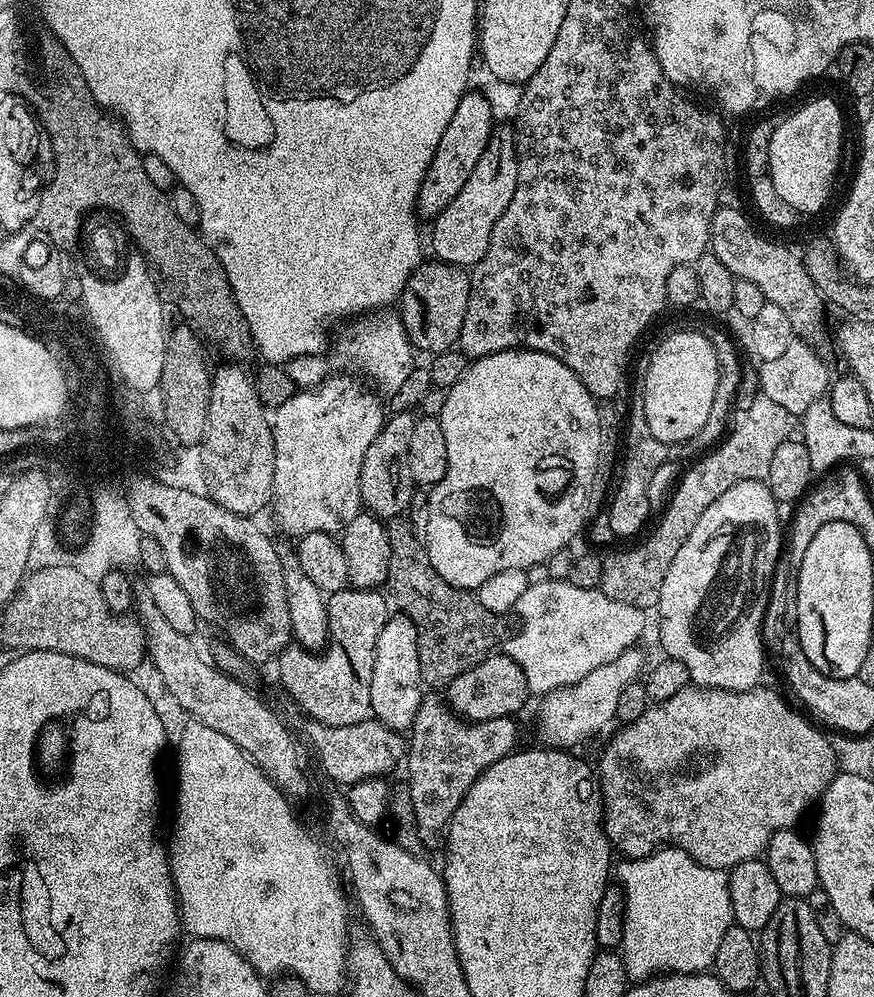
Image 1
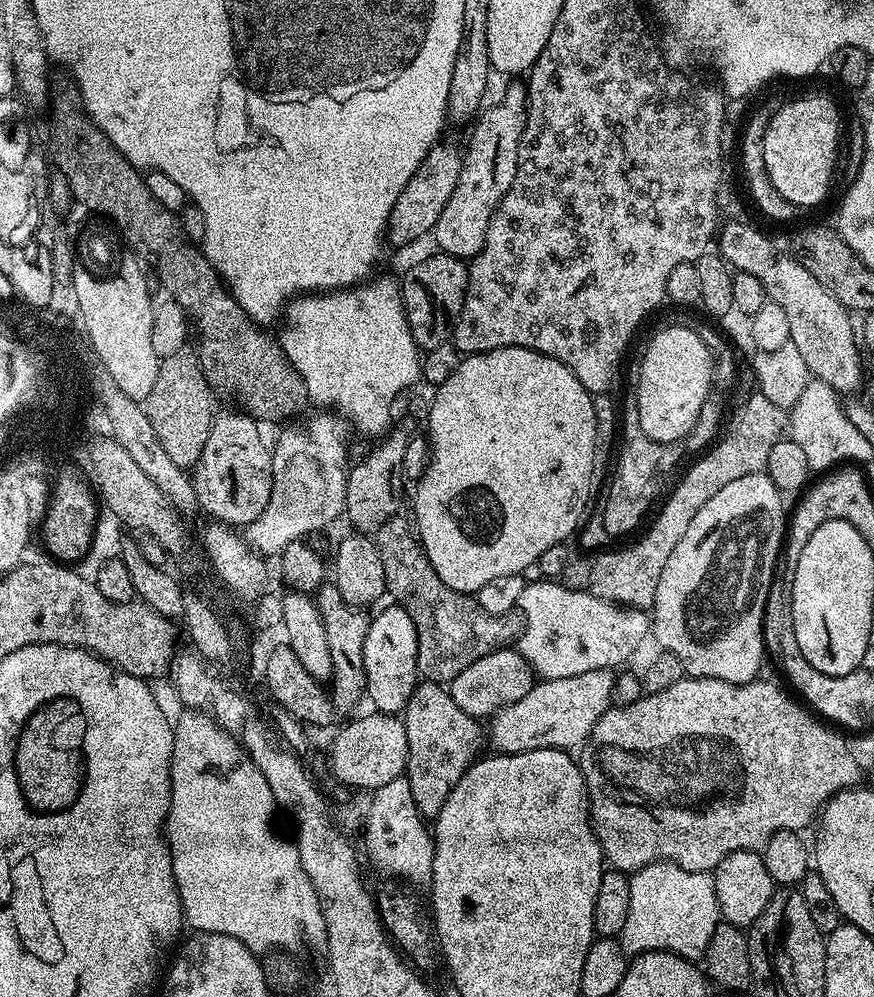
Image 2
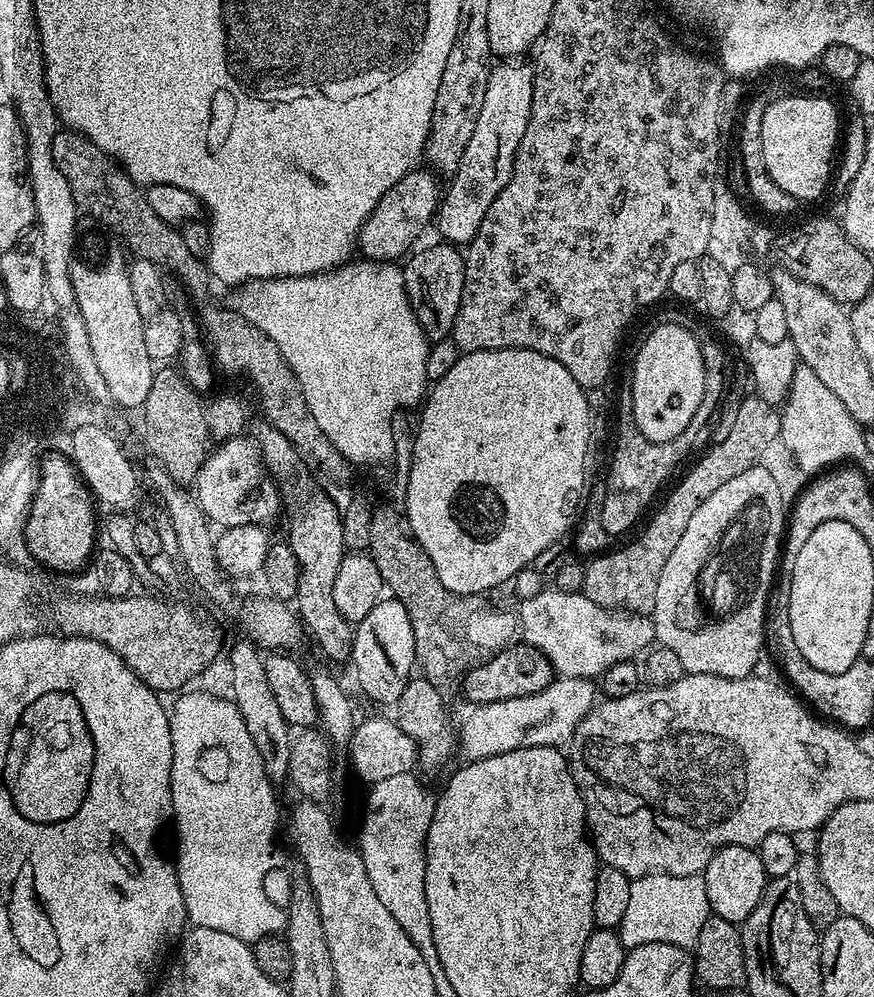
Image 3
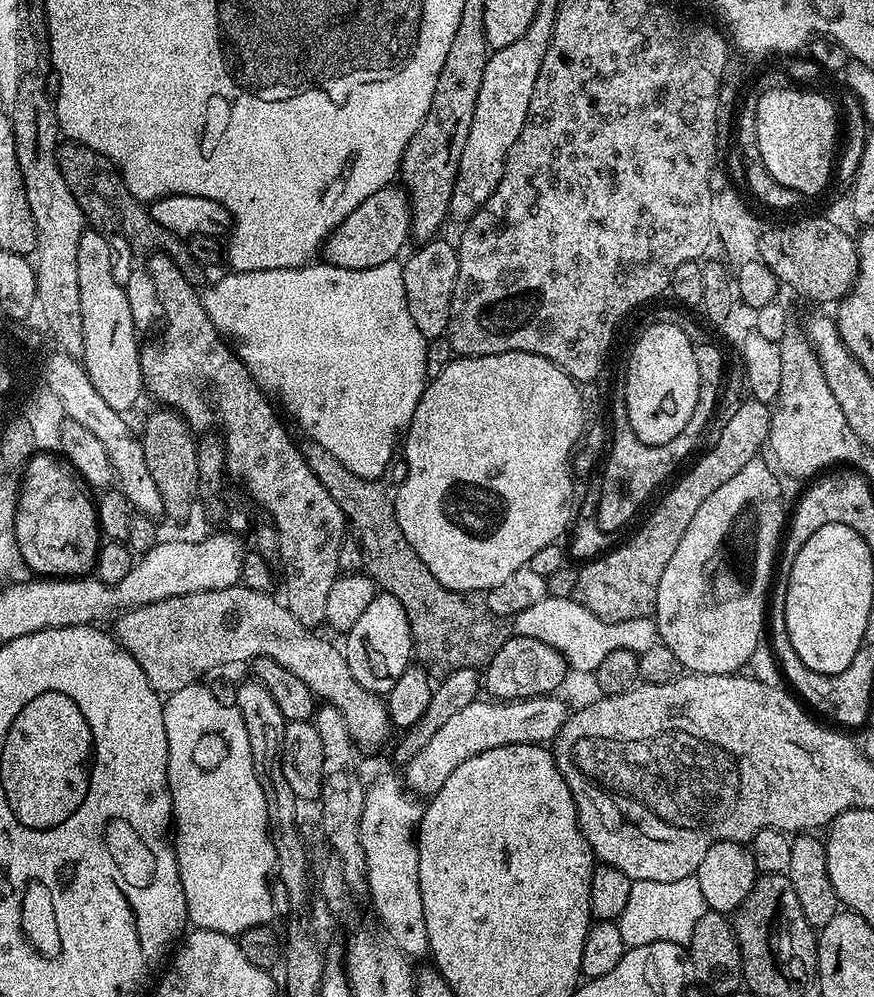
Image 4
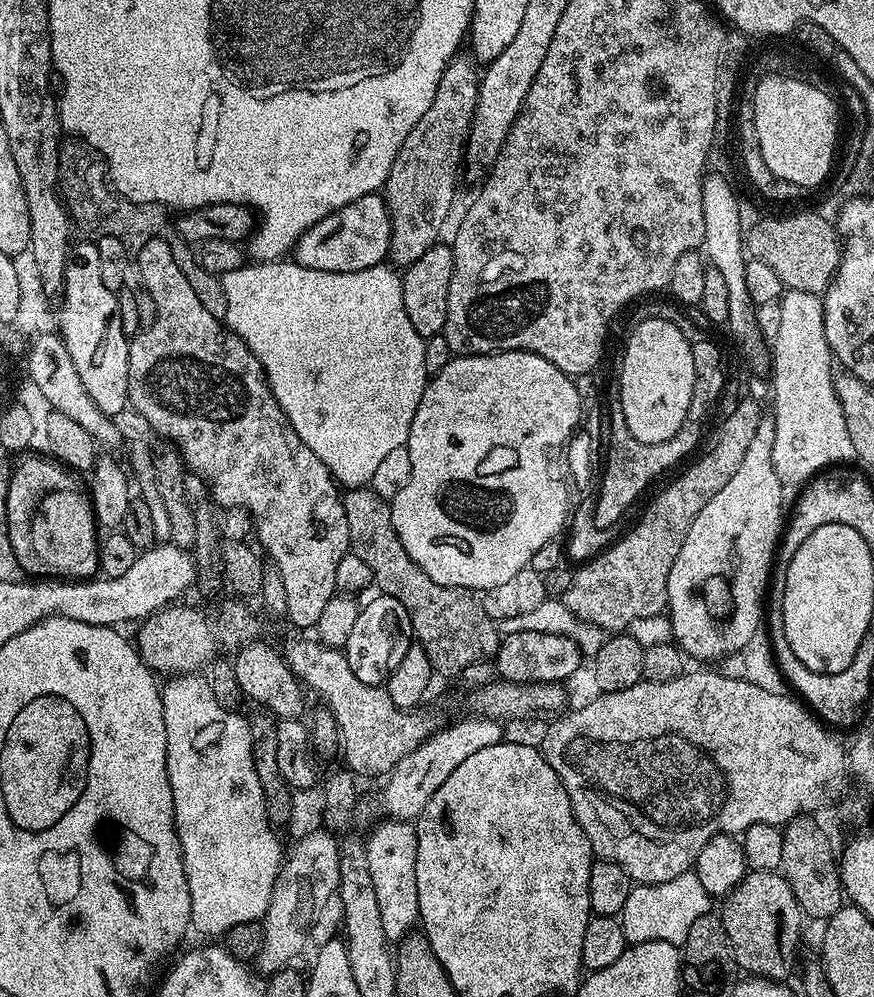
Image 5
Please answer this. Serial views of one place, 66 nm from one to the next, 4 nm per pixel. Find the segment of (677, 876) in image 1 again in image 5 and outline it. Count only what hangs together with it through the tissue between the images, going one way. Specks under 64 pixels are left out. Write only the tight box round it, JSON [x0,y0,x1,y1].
[618,871,709,946]

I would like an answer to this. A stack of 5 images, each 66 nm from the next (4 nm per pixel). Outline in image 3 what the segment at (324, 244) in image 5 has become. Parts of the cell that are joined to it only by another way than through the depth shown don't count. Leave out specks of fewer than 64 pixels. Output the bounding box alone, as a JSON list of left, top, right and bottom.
[358,170,442,262]

